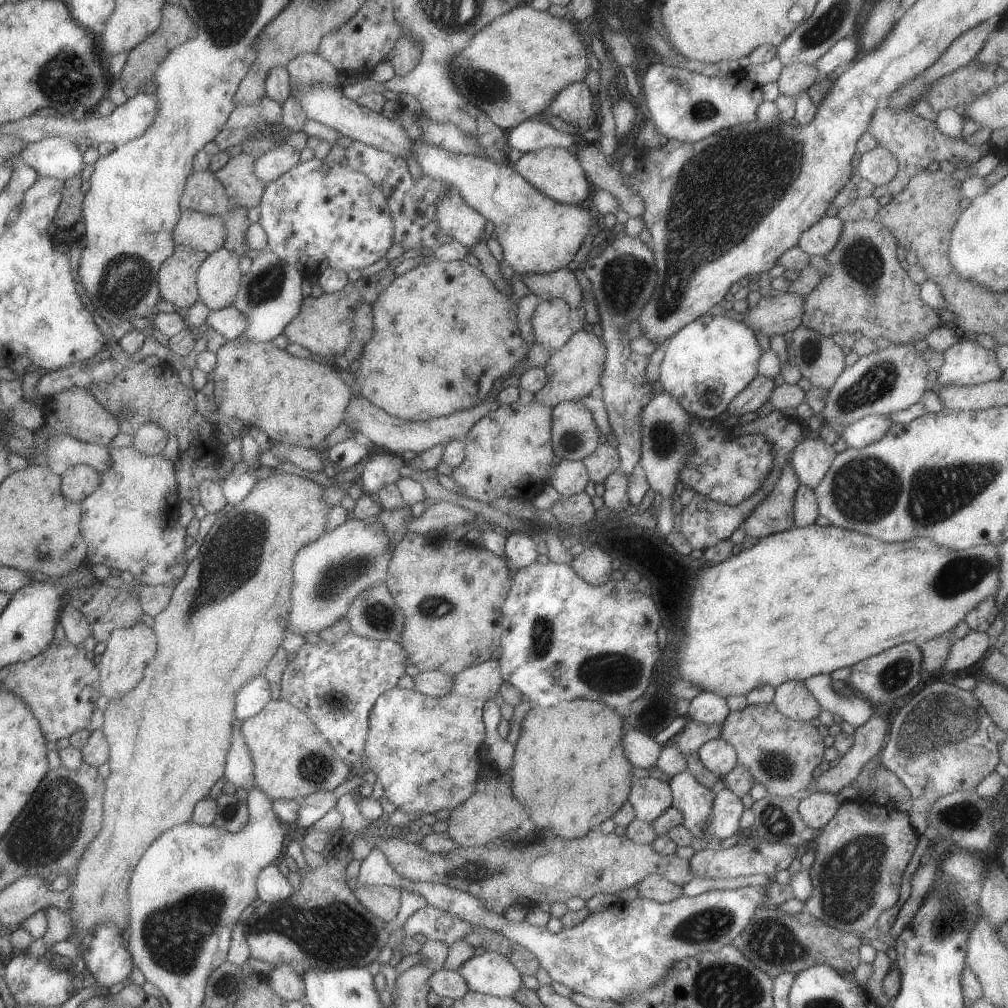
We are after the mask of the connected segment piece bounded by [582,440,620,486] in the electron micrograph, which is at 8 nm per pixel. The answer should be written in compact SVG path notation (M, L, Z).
M601 441L595 448L595 451L587 456L582 464L588 473L588 481L600 484L607 479L609 474L619 471L620 461L615 447L610 446L607 442Z

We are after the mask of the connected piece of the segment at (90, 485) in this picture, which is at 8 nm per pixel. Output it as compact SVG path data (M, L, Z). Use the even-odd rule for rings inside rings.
M90 465L69 466L60 475L60 494L71 503L81 503L98 487L100 474Z

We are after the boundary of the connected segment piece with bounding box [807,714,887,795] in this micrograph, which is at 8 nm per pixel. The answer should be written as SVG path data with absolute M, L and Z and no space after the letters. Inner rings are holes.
M873 714L862 726L855 729L854 742L846 754L839 756L829 770L815 779L815 788L807 793L820 791L837 795L845 786L857 779L861 768L877 755L886 739L887 724Z

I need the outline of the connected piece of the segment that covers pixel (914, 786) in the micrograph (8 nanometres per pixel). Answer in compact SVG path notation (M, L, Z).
M931 682L919 692L910 694L908 701L891 720L887 744L881 752L880 764L889 770L909 792L912 806L910 822L917 836L928 828L929 808L940 798L956 791L972 791L974 787L994 771L1000 762L998 747L1005 735L987 715L983 706L973 697L971 691L960 690L945 682Z

